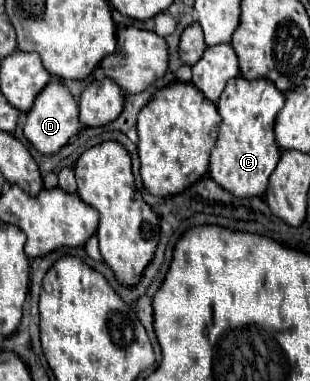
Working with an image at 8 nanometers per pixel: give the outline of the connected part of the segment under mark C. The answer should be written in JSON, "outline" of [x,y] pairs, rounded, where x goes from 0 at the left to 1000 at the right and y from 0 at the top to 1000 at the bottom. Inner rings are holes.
{"outline":[[[745,207],[700,265],[713,323],[700,328],[694,386],[681,391],[674,454],[739,507],[765,517],[848,512],[868,480],[868,459],[887,449],[906,391],[881,354],[887,302],[913,281],[919,255],[881,218],[855,207]]]}

